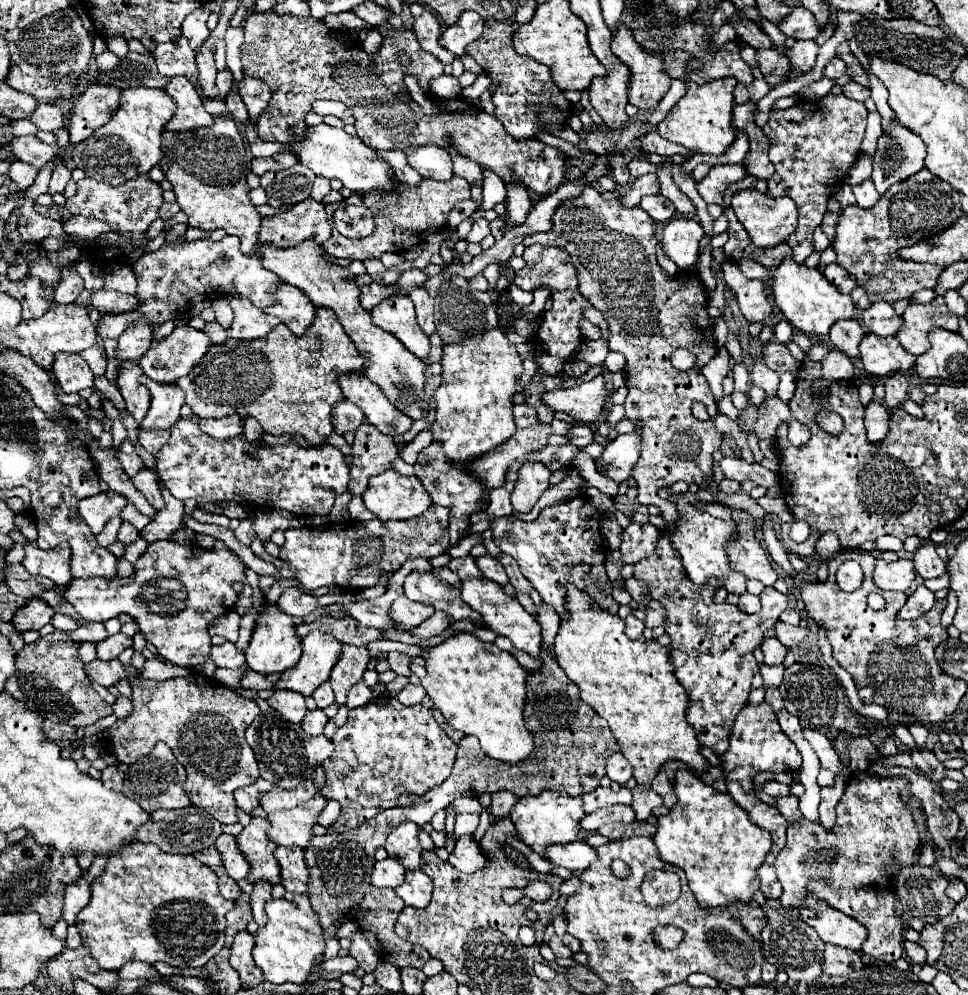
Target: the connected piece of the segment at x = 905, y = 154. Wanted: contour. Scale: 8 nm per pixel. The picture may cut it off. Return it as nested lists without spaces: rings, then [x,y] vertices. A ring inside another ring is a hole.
[[[893,124],[887,128],[877,142],[877,152],[873,156],[873,176],[879,194],[895,182],[909,178],[925,166],[925,144],[903,124]]]

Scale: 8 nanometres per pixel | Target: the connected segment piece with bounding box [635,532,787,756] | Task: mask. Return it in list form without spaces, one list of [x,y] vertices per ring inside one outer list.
[[[665,532],[659,534],[655,552],[635,564],[635,576],[651,586],[653,600],[661,602],[667,610],[665,632],[671,636],[675,676],[689,694],[687,722],[695,728],[701,746],[711,748],[721,756],[729,746],[733,720],[747,704],[751,680],[759,672],[753,650],[761,646],[765,632],[775,628],[779,614],[787,608],[787,596],[775,588],[765,588],[761,592],[763,610],[757,614],[745,614],[727,602],[715,604],[711,598],[717,584],[693,584],[681,564],[681,556],[677,556],[677,550]]]

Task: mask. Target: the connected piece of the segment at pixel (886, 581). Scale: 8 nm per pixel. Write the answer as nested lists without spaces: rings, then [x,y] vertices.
[[[899,558],[895,562],[877,560],[875,572],[873,572],[873,580],[877,588],[895,590],[895,592],[907,592],[915,576],[917,576],[917,570],[913,568],[913,562],[907,558]]]

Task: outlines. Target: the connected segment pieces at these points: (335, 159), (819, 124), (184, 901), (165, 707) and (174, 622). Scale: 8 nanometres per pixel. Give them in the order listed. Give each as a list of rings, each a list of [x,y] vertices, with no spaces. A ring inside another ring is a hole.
[[[319,124],[315,130],[307,130],[305,140],[291,142],[293,152],[299,156],[299,162],[311,168],[317,176],[323,178],[339,178],[343,186],[351,192],[371,192],[381,190],[385,194],[397,192],[397,182],[393,182],[393,168],[385,158],[379,156],[377,150],[369,148],[361,142],[359,136],[347,134],[343,128],[333,128],[327,124]]]
[[[827,94],[817,102],[805,102],[787,110],[771,110],[769,122],[763,132],[771,140],[769,158],[775,166],[775,174],[767,180],[769,196],[789,196],[799,210],[799,226],[787,238],[793,250],[793,260],[803,264],[813,252],[813,230],[821,224],[827,200],[839,184],[843,184],[847,172],[855,166],[861,140],[867,126],[867,108],[863,102],[849,100],[845,96]]]
[[[133,842],[115,858],[109,858],[105,872],[95,878],[95,884],[91,884],[91,900],[77,916],[77,926],[81,930],[83,944],[87,944],[91,956],[103,970],[119,970],[123,964],[133,960],[149,964],[155,964],[159,960],[177,968],[201,968],[205,962],[209,962],[215,954],[223,950],[227,928],[225,914],[233,908],[233,902],[225,900],[219,894],[217,882],[217,874],[193,856],[165,854],[153,844]],[[141,884],[157,886],[143,890]]]
[[[191,674],[187,678],[163,682],[143,680],[133,684],[131,702],[133,714],[117,720],[117,724],[109,728],[109,746],[113,746],[119,762],[131,764],[131,758],[141,758],[149,754],[157,742],[165,742],[187,770],[185,792],[191,804],[203,808],[221,824],[235,824],[235,790],[259,778],[255,754],[245,742],[245,730],[259,716],[255,700],[239,696],[213,678]]]
[[[155,540],[133,566],[135,574],[131,578],[71,580],[63,590],[63,598],[67,598],[83,618],[93,622],[105,622],[119,614],[137,618],[147,642],[175,666],[195,668],[203,664],[211,650],[209,624],[217,616],[233,610],[237,592],[231,584],[245,582],[241,558],[219,540],[211,550],[183,546],[175,540]]]

